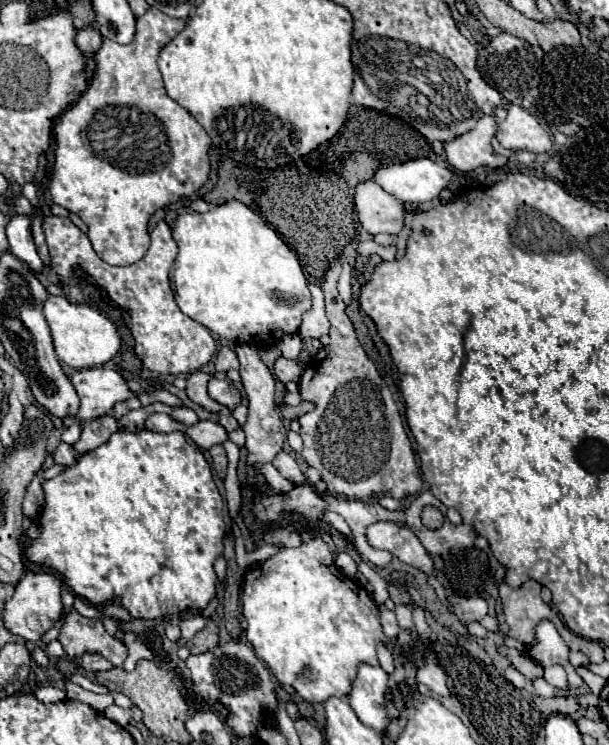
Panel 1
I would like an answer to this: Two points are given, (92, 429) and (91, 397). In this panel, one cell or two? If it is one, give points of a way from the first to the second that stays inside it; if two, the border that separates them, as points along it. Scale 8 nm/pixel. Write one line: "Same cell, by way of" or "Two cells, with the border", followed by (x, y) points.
Two cells, with the border (72, 446), (80, 439), (84, 422), (97, 419), (98, 417), (105, 417), (111, 413)

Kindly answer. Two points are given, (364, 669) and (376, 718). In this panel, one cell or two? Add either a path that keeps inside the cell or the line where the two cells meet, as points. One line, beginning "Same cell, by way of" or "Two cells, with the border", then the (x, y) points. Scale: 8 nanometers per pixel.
Same cell, by way of (362, 694)

